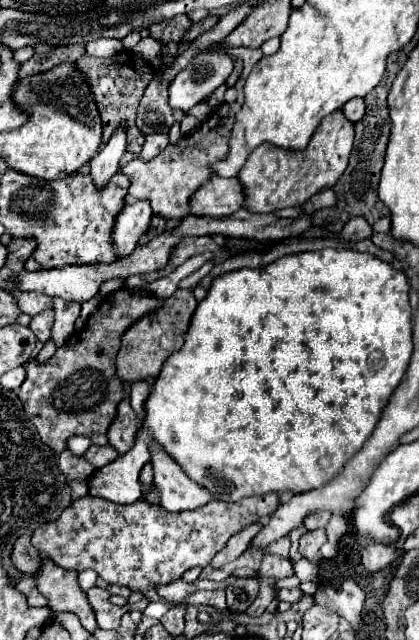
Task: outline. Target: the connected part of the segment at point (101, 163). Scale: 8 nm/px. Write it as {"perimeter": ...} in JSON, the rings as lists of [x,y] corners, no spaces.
{"perimeter":[[[120,123],[110,141],[104,143],[100,151],[96,151],[96,155],[90,159],[92,167],[90,175],[98,187],[104,187],[104,183],[108,183],[108,179],[118,173],[120,157],[124,155],[124,151],[126,151],[126,125]]]}

